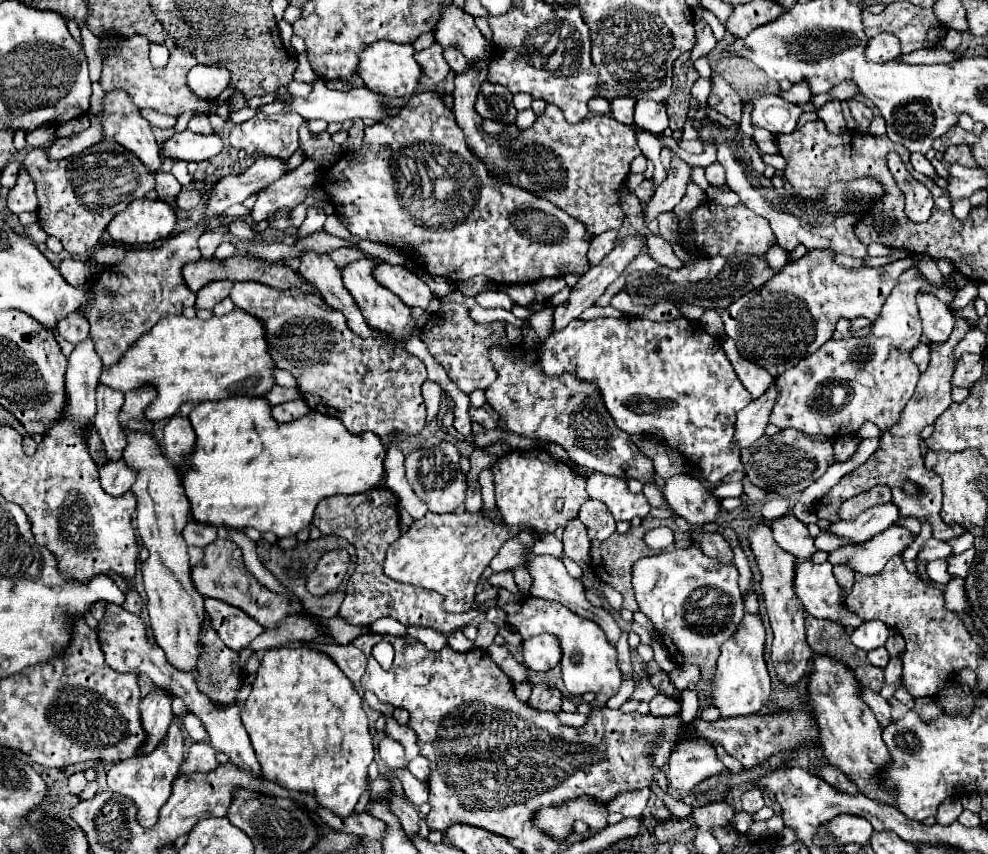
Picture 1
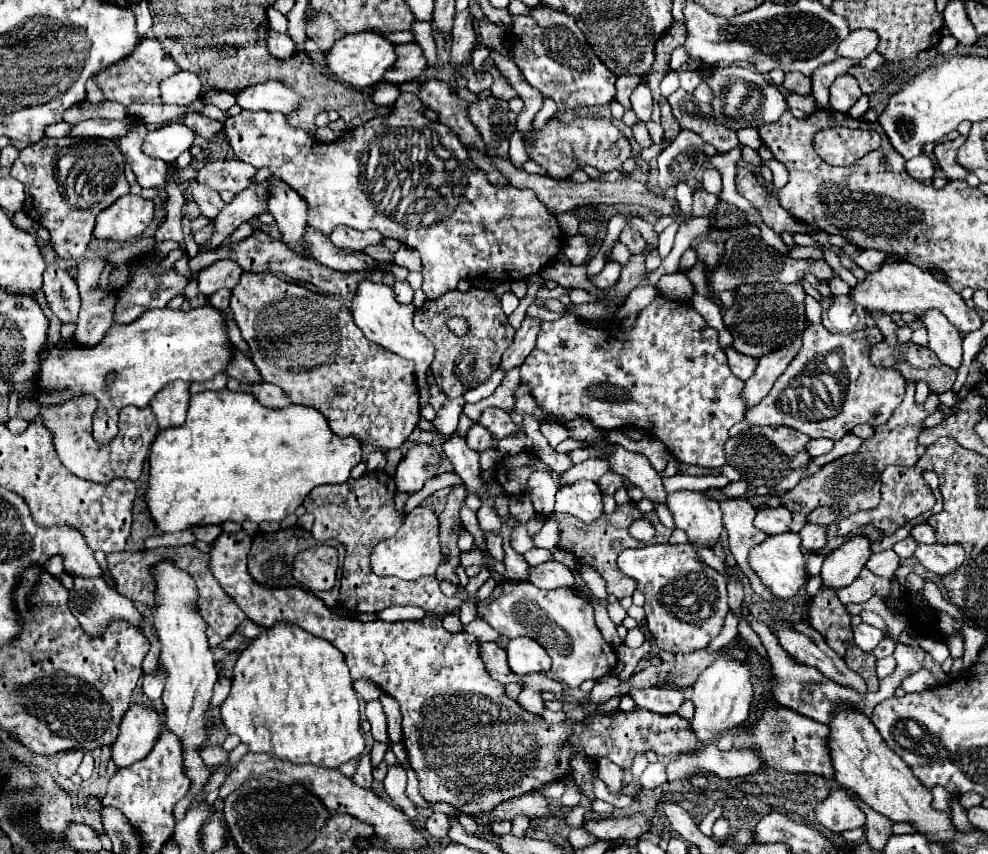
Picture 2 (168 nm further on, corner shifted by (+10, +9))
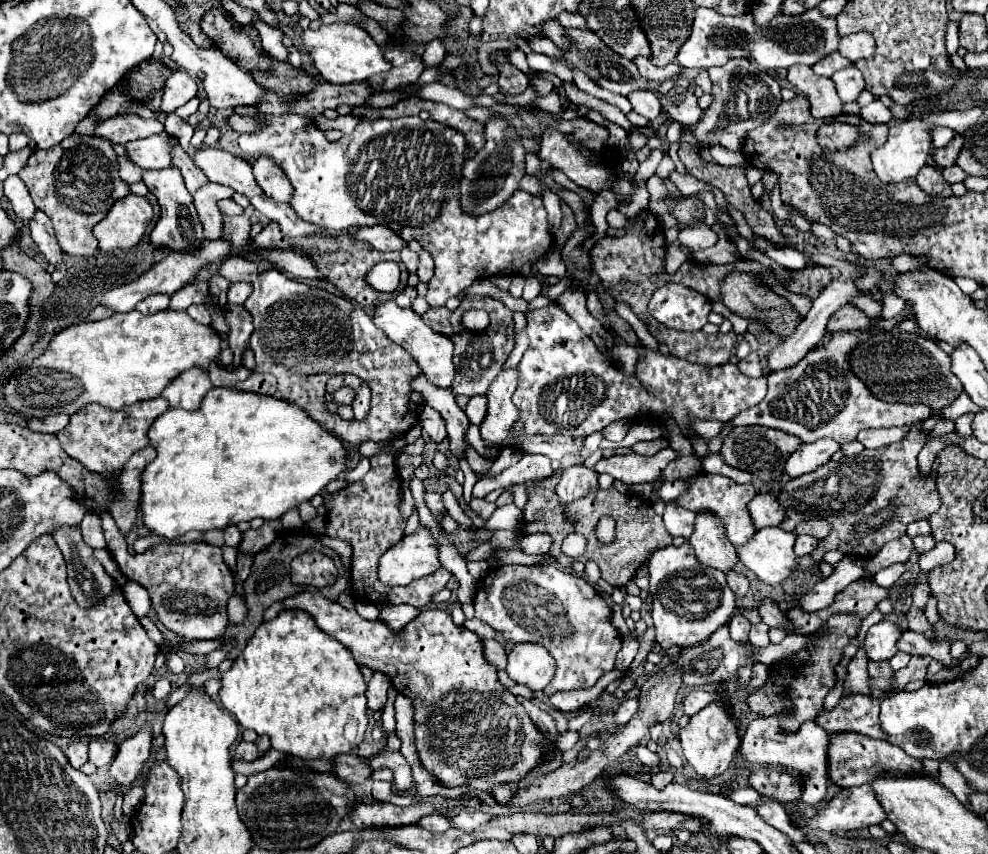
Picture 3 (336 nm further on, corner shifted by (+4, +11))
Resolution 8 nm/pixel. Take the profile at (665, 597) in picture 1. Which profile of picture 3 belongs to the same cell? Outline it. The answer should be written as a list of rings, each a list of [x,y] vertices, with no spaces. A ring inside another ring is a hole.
[[[690,544],[658,548],[648,562],[650,592],[654,598],[652,620],[656,628],[656,642],[668,650],[670,646],[696,646],[704,642],[714,630],[728,624],[734,612],[734,594],[726,584],[722,570],[702,564]]]

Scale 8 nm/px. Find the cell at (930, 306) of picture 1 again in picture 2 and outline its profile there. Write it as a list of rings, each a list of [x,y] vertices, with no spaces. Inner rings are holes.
[[[930,310],[920,320],[928,330],[928,348],[942,364],[958,370],[962,366],[962,336],[958,330],[942,314],[938,314],[938,310]]]

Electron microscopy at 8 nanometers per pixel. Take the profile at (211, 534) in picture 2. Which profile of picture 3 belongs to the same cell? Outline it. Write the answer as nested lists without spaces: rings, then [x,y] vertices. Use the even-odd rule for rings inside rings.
[[[230,526],[230,528],[224,530],[224,542],[226,542],[226,546],[234,546],[236,548],[240,544],[240,540],[242,540],[242,532],[236,526]]]

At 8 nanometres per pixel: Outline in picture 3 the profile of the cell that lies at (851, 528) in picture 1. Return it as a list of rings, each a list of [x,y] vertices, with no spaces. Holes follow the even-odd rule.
[[[804,534],[804,536],[798,536],[798,538],[796,538],[796,548],[794,548],[794,550],[798,552],[798,556],[812,554],[812,552],[816,550],[816,544],[818,544],[818,538]]]

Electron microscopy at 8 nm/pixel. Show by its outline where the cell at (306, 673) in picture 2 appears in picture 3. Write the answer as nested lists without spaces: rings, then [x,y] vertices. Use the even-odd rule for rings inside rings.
[[[282,610],[274,620],[262,622],[254,636],[248,640],[244,652],[236,658],[234,666],[222,674],[220,704],[228,710],[236,722],[254,730],[256,734],[268,734],[272,748],[292,754],[302,760],[336,758],[358,748],[364,740],[368,716],[366,716],[366,682],[356,660],[348,648],[342,648],[338,640],[322,634],[314,620],[302,610]]]

